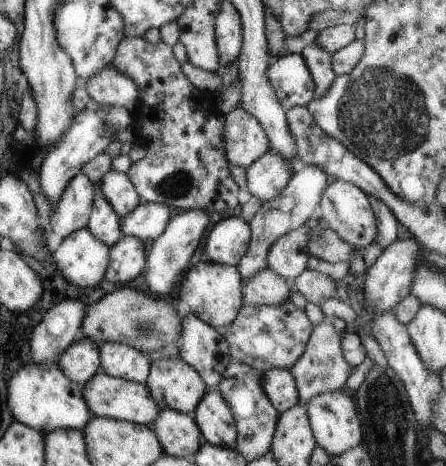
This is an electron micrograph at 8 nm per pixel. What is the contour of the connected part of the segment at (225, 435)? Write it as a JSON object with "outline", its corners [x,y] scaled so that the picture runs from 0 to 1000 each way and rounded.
{"outline":[[[489,835],[462,841],[433,884],[457,946],[480,957],[525,959],[531,918],[522,884]]]}

